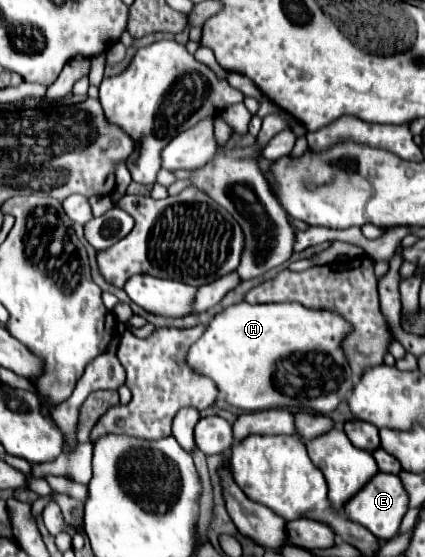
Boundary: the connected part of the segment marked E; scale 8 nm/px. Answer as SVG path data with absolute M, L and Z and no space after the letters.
M378 473L378 477L374 477L374 481L370 481L370 485L366 485L366 489L362 489L362 493L358 493L358 497L350 501L350 505L346 505L346 517L350 517L350 521L360 523L378 539L386 541L396 537L400 521L406 515L406 511L408 511L408 493L402 489L402 481L398 479L398 475L390 473Z

